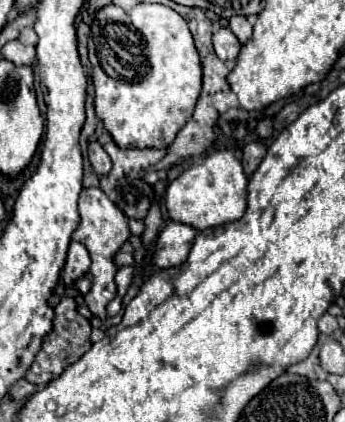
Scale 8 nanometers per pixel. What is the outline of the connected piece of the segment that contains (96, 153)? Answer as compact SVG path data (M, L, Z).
M91 142L87 154L89 154L89 162L97 174L107 174L111 170L111 158L107 156L107 152L103 150L103 146L99 142Z

